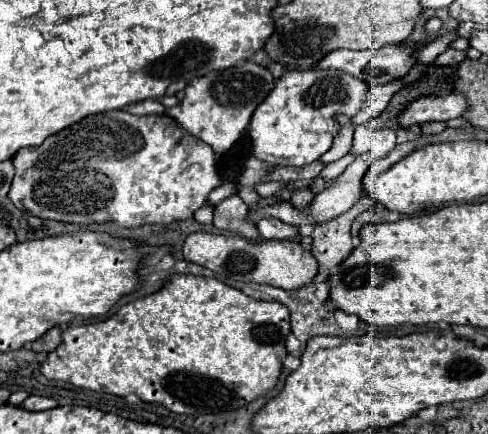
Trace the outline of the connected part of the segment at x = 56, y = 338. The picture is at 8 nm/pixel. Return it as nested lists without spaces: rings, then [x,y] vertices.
[[[56,326],[56,328],[48,330],[40,340],[36,340],[36,342],[32,344],[32,350],[34,350],[34,352],[52,352],[60,342],[62,342],[62,338],[60,338],[60,328]]]

